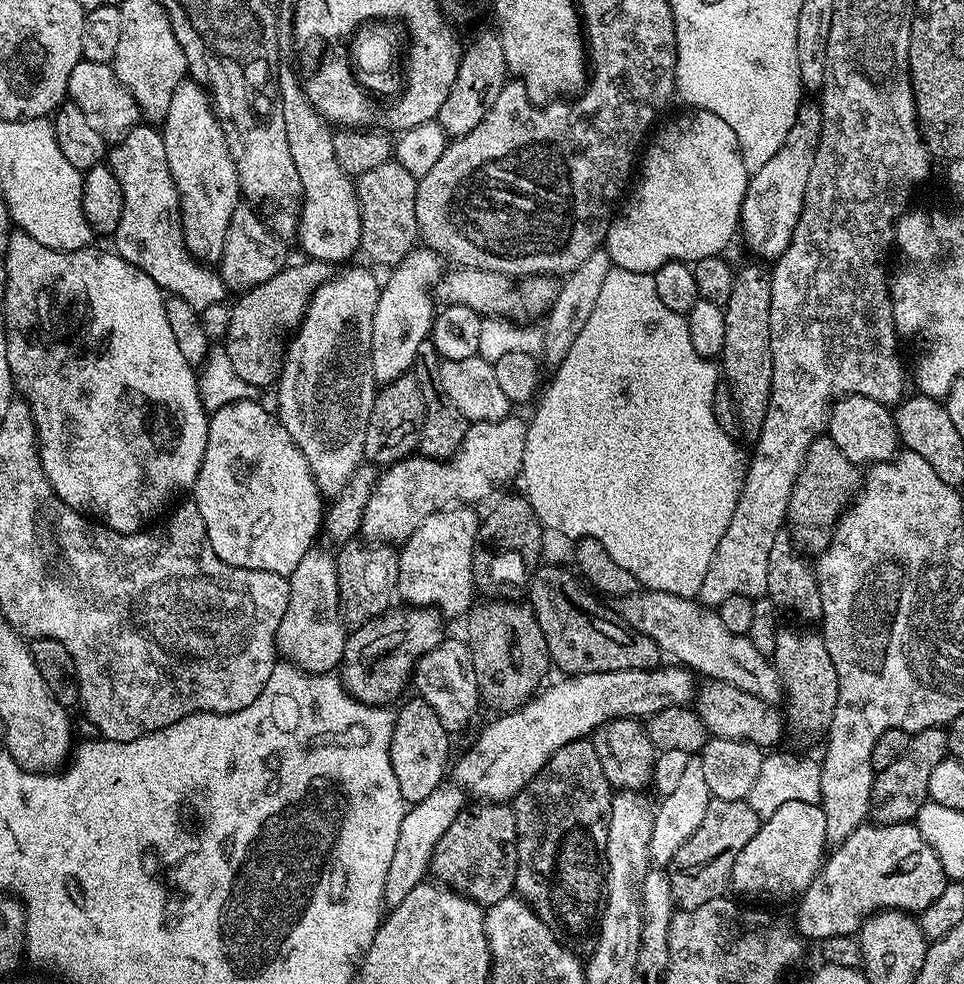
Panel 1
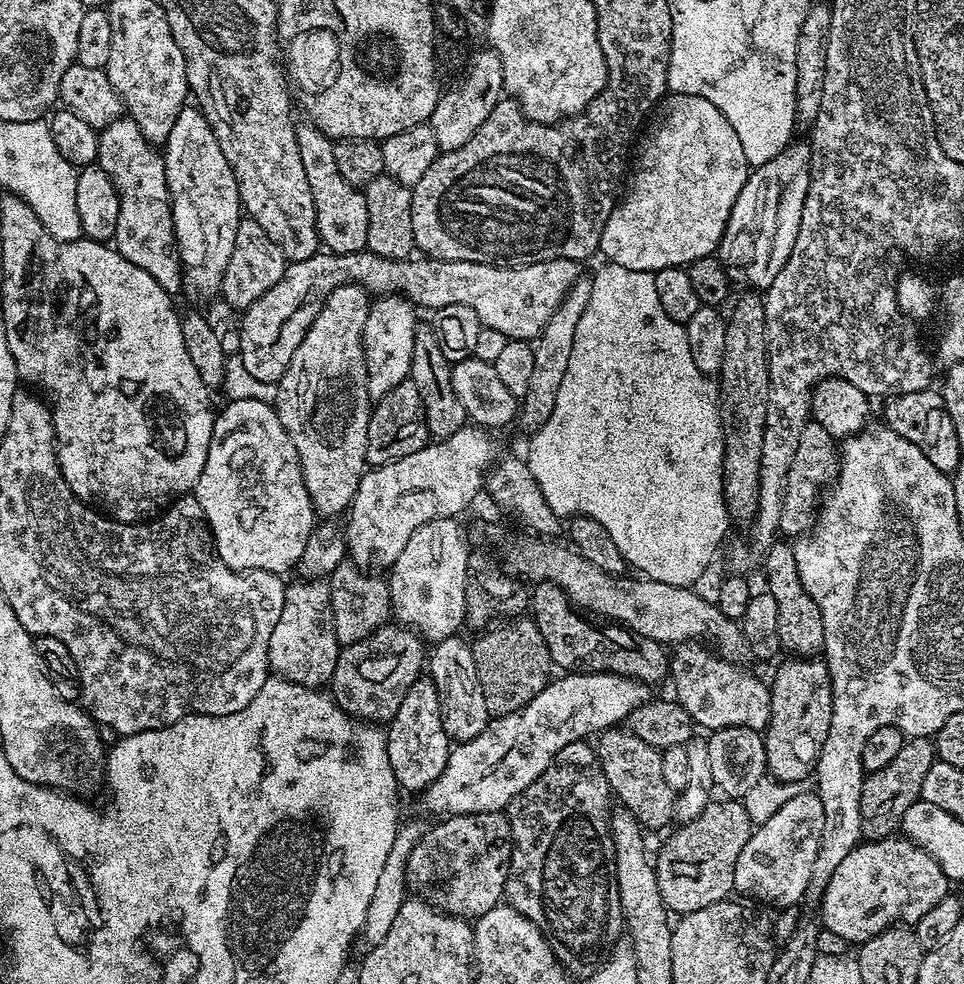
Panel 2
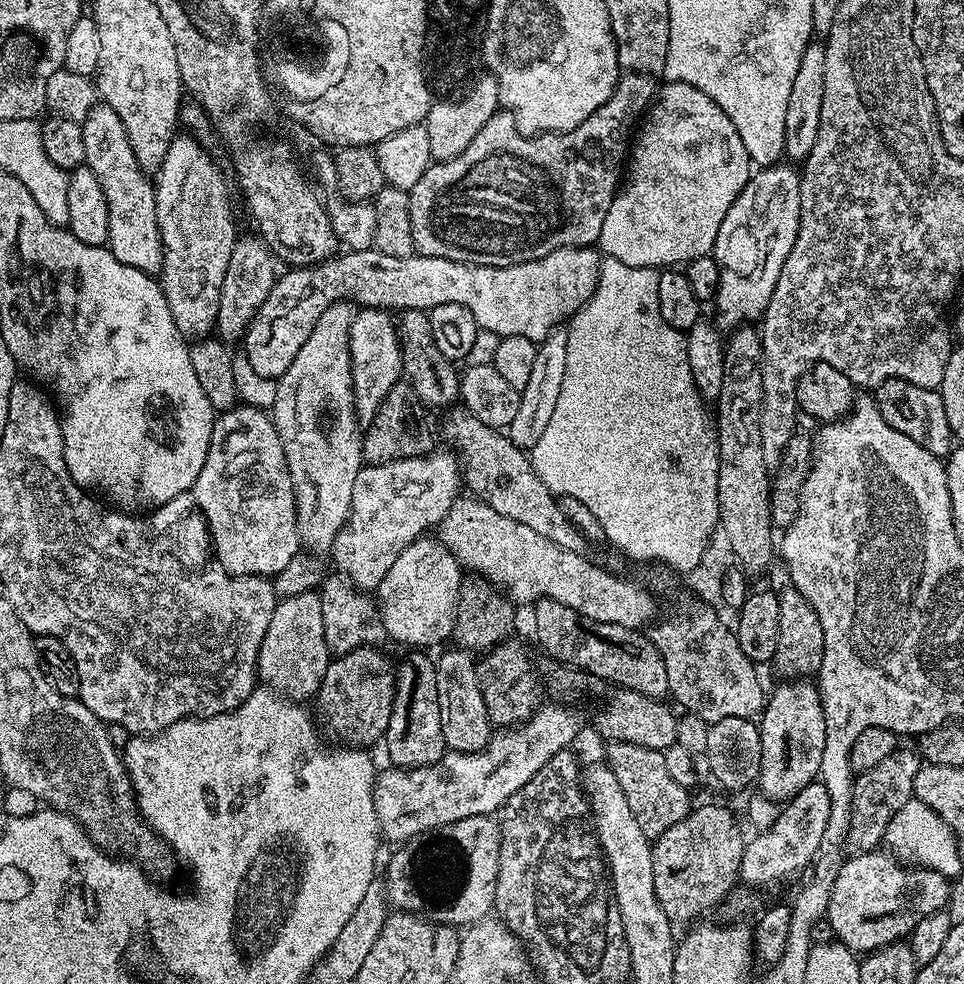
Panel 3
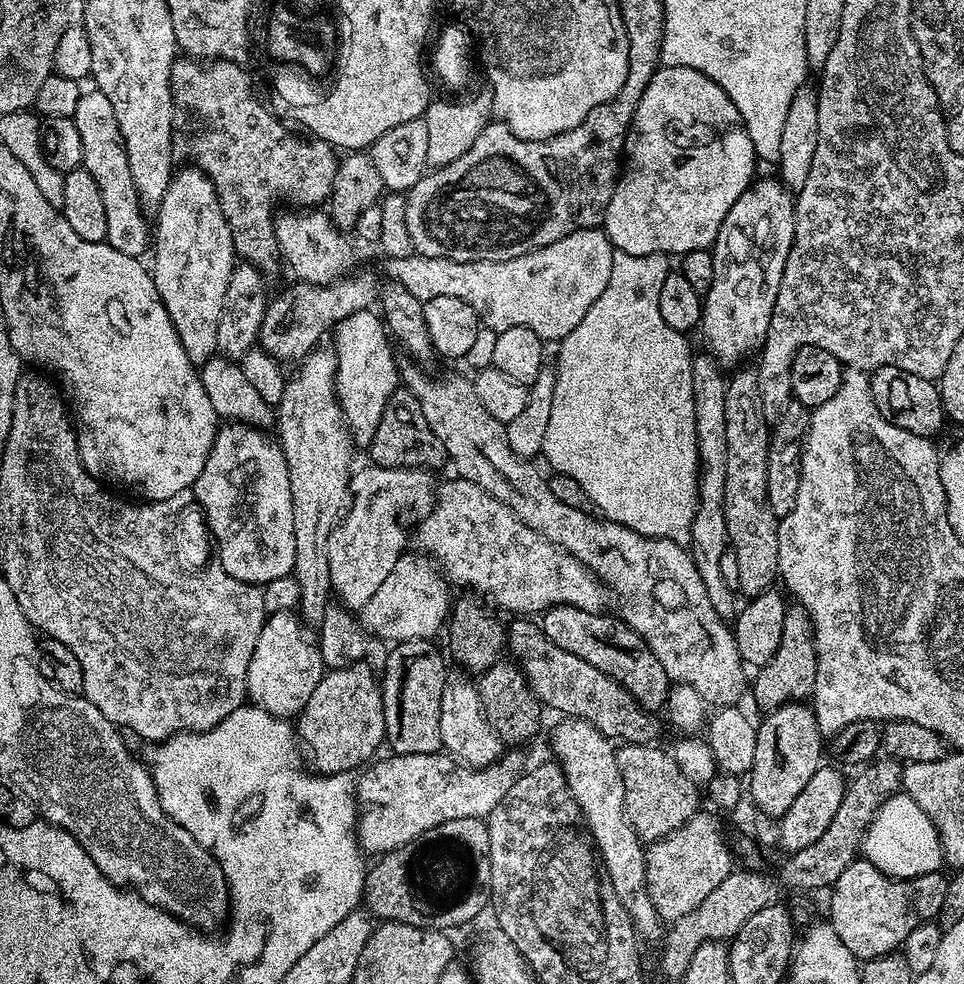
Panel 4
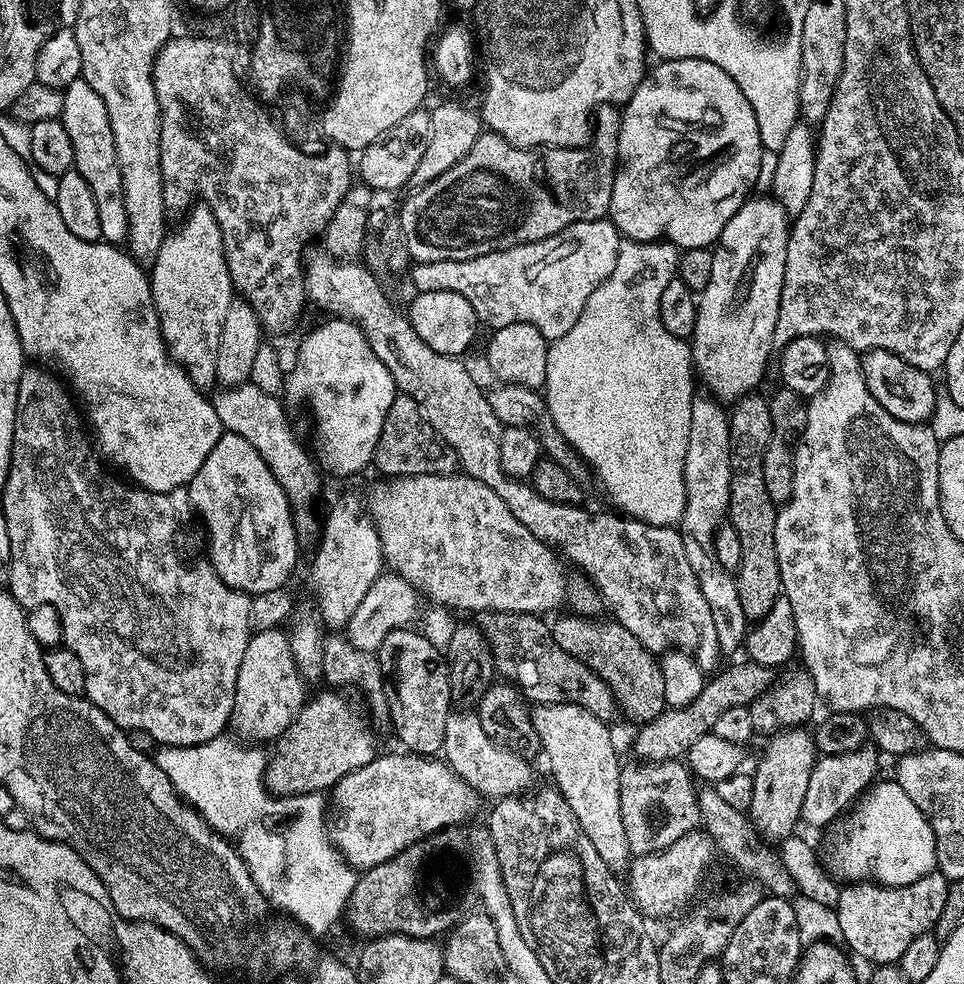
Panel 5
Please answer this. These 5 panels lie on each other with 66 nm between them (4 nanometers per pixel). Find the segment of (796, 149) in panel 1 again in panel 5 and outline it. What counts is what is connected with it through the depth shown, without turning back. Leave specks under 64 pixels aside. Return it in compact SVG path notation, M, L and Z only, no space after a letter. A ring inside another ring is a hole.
M767 195L758 196L744 201L738 214L726 222L726 230L722 230L714 245L714 270L710 273L706 290L699 293L698 318L690 337L695 375L699 383L701 380L705 384L701 385L721 402L735 402L742 396L755 393L768 368L768 359L774 356L774 326L778 322L778 306L786 274L790 217L776 200Z

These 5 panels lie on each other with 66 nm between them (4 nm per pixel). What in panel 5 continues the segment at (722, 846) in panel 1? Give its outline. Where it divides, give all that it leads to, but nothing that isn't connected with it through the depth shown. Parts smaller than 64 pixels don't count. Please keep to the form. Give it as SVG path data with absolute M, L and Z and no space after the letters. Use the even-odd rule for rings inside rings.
M691 832L666 850L635 857L629 863L626 873L626 891L641 916L649 921L664 920L675 912L683 913L693 903L691 900L695 898L712 859L717 859L717 856L716 843L709 838L707 832Z

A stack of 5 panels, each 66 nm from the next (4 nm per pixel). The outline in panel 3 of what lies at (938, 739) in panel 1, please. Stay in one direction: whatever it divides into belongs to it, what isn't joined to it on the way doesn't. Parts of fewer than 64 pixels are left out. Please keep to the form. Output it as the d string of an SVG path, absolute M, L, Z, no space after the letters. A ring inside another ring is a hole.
M899 747L885 761L870 770L859 773L852 781L851 824L847 831L845 847L849 853L868 853L875 851L882 843L886 828L894 814L914 798L914 778L922 766L922 758L915 749Z

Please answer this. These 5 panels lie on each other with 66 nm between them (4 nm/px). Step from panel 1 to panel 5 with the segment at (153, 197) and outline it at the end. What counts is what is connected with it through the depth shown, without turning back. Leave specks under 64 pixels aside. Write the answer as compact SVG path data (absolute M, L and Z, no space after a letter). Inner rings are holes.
M83 78L70 82L63 88L64 101L60 121L70 134L70 143L74 146L73 169L86 178L86 186L94 194L94 203L98 205L98 223L102 225L100 240L123 245L128 238L128 218L126 216L126 198L122 190L122 170L118 166L118 150L114 146L114 130L110 130L110 114L106 114L106 102Z

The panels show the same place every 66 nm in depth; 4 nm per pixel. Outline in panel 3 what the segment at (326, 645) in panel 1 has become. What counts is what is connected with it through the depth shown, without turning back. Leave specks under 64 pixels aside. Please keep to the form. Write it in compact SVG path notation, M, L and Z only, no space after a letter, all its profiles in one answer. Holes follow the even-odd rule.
M311 591L283 597L270 618L270 626L266 626L266 638L262 638L262 646L258 650L256 670L259 679L273 692L279 692L293 702L308 702L322 686L329 659L319 595Z

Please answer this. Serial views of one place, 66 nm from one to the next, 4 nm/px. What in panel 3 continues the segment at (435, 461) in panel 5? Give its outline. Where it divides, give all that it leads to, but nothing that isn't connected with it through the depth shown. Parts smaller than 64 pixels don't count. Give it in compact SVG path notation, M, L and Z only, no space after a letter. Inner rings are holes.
M400 379L382 398L382 406L374 414L374 418L363 433L364 458L369 464L385 464L402 458L427 456L433 451L432 428L428 425L429 413L418 406L414 386L407 379Z

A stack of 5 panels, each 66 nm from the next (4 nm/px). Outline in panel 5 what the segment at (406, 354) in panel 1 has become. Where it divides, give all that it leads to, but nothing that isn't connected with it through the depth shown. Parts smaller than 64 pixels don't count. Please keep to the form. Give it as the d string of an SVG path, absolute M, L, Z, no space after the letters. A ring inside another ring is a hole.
M328 318L314 329L296 352L296 365L286 376L286 396L305 400L316 419L316 440L326 469L336 476L352 476L376 458L382 422L398 389L390 370L382 366L364 331L352 320Z

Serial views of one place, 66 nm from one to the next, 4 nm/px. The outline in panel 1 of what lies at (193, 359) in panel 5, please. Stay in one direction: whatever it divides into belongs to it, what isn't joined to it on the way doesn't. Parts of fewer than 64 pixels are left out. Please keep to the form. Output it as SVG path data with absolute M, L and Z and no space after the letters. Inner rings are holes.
M185 78L180 83L178 90L174 90L174 98L170 98L170 110L163 118L162 131L166 146L166 162L170 162L170 174L174 178L174 186L180 195L180 217L188 253L201 262L219 261L224 255L226 230L230 230L230 218L242 202L242 193L234 158L230 158L224 131L218 122L204 85L196 83L191 78Z

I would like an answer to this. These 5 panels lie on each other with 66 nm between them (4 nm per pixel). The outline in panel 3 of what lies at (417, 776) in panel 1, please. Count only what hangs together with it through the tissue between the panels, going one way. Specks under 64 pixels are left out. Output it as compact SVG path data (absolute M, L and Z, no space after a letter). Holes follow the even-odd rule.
M420 650L409 651L409 656L395 669L396 693L390 710L390 726L384 731L382 744L388 747L388 756L398 768L431 768L443 758L446 751L442 734L442 718L438 706L436 666Z

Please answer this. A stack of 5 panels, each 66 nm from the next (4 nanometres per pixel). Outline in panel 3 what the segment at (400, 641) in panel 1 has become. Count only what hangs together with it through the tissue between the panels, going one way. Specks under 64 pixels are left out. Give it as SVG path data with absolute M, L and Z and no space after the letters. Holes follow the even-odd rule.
M379 647L359 648L350 650L350 654L342 654L329 659L326 674L322 678L322 686L314 697L314 704L320 707L319 719L324 719L323 727L337 736L339 743L344 746L372 746L383 737L384 731L390 726L390 710L394 706L396 693L396 677L393 675L394 664L388 661L388 656Z

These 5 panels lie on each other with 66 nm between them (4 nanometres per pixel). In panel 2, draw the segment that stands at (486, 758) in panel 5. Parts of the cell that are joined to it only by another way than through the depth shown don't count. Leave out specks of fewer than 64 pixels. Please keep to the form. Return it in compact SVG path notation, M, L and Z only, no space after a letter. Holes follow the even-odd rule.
M457 634L451 636L450 638L446 638L445 640L435 641L433 650L431 649L430 655L426 660L426 672L427 675L433 680L436 684L436 689L438 690L438 702L440 703L440 713L442 714L442 726L446 730L446 734L448 735L449 741L452 742L463 742L469 740L470 738L478 738L478 734L482 734L482 730L486 730L486 726L488 725L488 721L490 719L488 711L486 710L486 698L482 698L482 686L478 682L478 670L474 666L474 654L472 653L471 643L466 639L463 640L463 635Z

